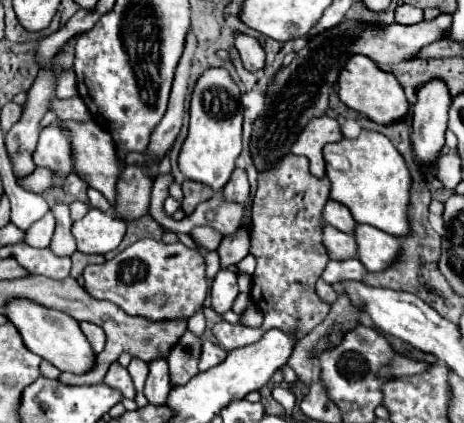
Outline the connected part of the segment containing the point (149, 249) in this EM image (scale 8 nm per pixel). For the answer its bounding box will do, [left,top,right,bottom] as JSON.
[83,239,209,321]

